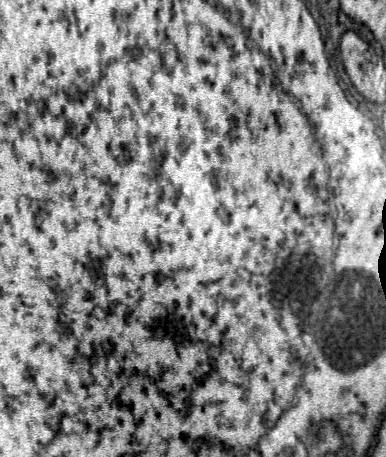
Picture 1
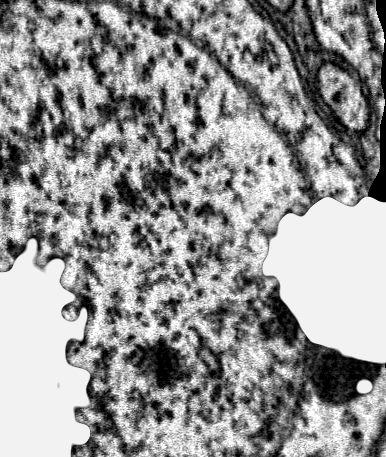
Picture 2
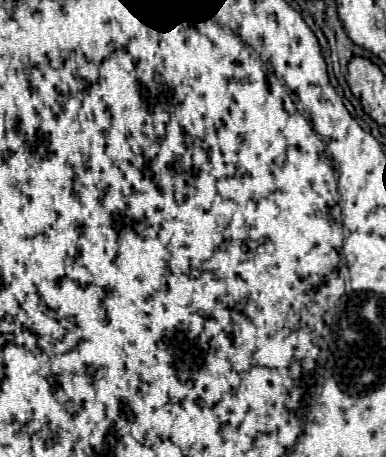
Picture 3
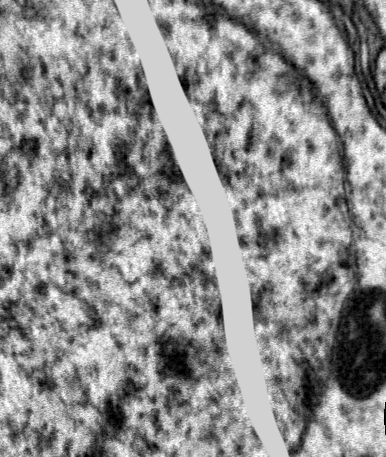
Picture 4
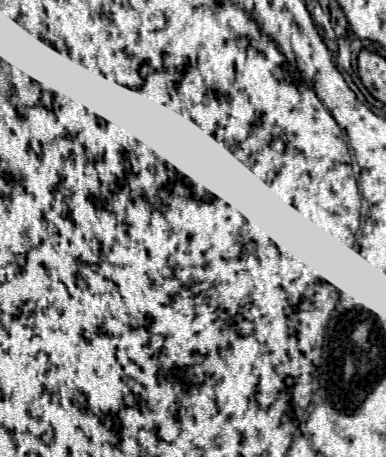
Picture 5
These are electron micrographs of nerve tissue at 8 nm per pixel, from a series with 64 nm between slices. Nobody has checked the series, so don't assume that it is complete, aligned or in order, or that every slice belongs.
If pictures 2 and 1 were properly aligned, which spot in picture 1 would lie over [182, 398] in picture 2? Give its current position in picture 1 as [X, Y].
[190, 363]

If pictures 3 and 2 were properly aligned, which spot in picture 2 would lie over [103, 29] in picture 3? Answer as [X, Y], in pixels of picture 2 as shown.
[73, 44]

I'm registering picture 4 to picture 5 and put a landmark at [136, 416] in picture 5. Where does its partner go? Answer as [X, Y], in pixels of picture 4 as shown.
[135, 405]

